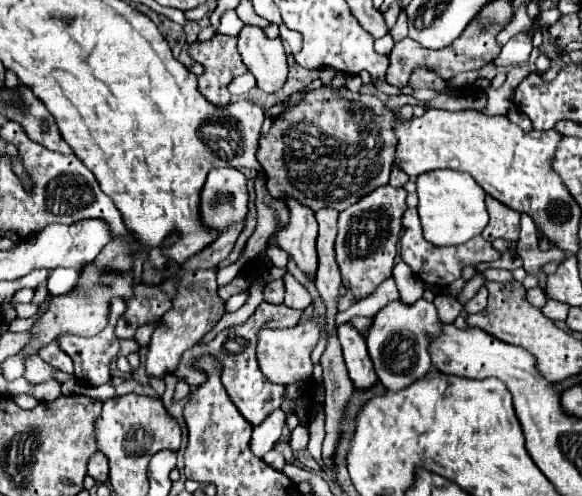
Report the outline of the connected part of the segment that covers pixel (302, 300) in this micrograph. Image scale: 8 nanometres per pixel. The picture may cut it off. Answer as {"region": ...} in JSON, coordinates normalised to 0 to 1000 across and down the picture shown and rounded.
{"region":[[[493,548],[486,556],[486,569],[490,569],[490,613],[514,621],[514,625],[524,625],[534,613],[531,589],[507,565],[507,556],[500,548]]]}

